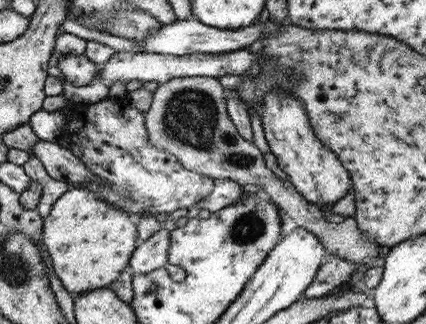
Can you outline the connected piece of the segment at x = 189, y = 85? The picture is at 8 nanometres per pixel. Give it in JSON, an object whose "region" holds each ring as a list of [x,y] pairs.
{"region":[[[185,76],[160,84],[154,91],[145,120],[151,142],[177,156],[183,167],[213,179],[232,179],[241,186],[259,186],[269,201],[293,219],[298,227],[305,228],[322,240],[327,256],[337,255],[357,265],[371,266],[379,257],[381,247],[361,233],[353,216],[343,223],[329,223],[321,206],[306,201],[289,181],[283,180],[267,167],[262,151],[238,131],[234,120],[230,118],[218,78]]]}

